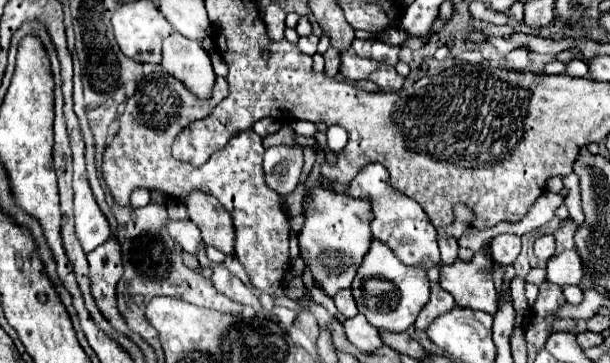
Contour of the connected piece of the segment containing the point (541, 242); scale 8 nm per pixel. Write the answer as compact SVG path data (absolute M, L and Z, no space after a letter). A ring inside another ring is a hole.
M546 234L546 236L536 238L534 254L536 254L536 258L542 258L542 260L548 260L550 256L554 256L554 234Z

